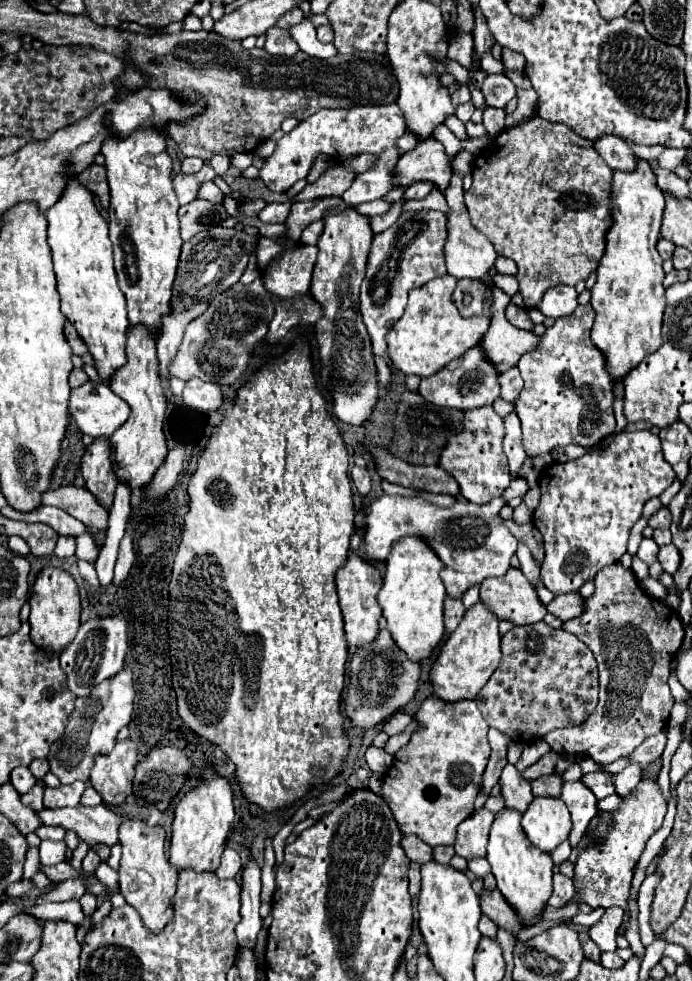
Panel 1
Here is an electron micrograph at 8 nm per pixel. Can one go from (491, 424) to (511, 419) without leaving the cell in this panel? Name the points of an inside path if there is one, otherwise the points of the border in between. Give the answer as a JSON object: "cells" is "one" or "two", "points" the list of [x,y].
{"cells":"two","points":[[503,417],[503,421],[505,424],[503,449],[506,453],[506,456],[508,457],[510,472],[513,477]]}

